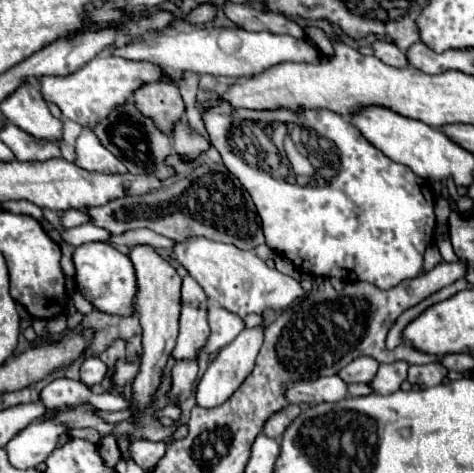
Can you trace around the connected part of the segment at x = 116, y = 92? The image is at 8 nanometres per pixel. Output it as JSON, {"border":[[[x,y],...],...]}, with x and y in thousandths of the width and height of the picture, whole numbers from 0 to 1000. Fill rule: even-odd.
{"border":[[[215,112],[152,159],[89,163],[84,180],[93,205],[118,218],[135,247],[169,264],[198,268],[203,260],[211,260],[211,252],[219,252],[219,243],[228,243],[228,235],[257,226],[283,201],[287,184],[300,184],[304,175],[329,175],[338,159],[346,159],[346,150],[316,129],[270,129],[257,121],[236,121],[228,112]]]}

